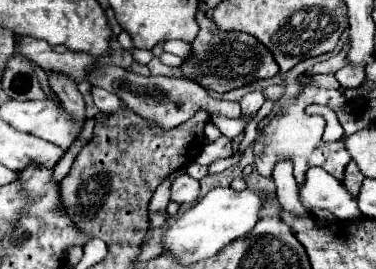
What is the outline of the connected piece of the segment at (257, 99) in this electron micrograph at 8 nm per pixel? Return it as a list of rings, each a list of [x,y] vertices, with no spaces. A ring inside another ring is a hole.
[[[254,89],[250,93],[246,93],[240,99],[240,107],[242,107],[242,115],[252,115],[256,113],[264,103],[264,91],[262,89]]]

